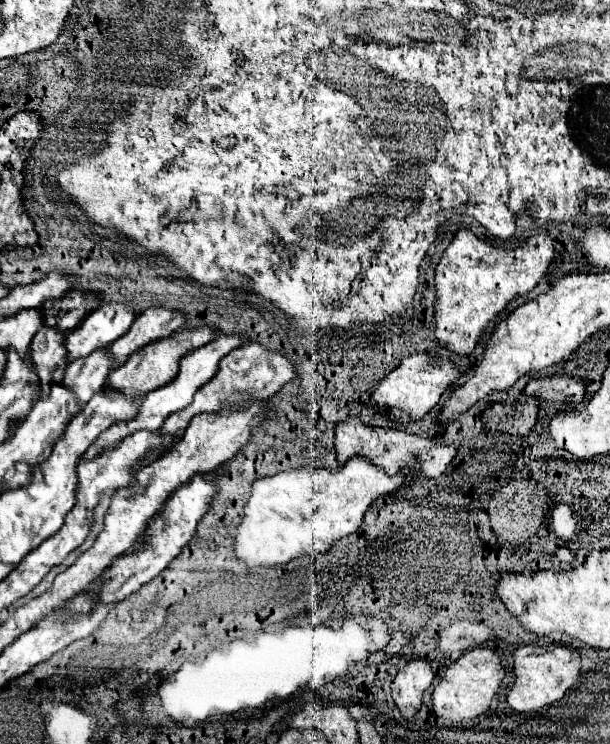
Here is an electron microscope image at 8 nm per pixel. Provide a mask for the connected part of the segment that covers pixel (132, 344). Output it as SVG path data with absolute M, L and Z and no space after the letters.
M148 308L134 320L130 330L122 338L112 342L108 350L118 364L124 364L130 354L144 348L146 344L172 336L178 328L184 326L184 322L186 316L182 312L172 312L166 308Z

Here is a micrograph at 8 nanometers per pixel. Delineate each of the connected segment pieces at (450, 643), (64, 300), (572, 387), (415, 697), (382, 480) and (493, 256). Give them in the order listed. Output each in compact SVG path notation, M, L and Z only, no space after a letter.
M454 622L440 632L438 650L444 654L454 654L454 652L464 654L476 646L486 644L490 638L492 638L490 628L484 624Z
M68 292L60 300L44 302L40 306L40 312L44 318L44 326L70 332L76 330L82 318L86 318L86 314L90 314L98 306L100 306L100 298L96 294Z
M554 376L542 380L530 380L524 388L526 396L534 396L546 402L564 402L564 404L580 404L584 400L584 382L572 376Z
M410 660L396 676L392 684L392 698L406 720L422 706L422 694L432 684L434 672L426 660Z
M352 458L336 470L296 468L276 476L260 478L252 484L242 522L234 538L234 554L246 568L278 568L300 556L320 556L334 542L354 534L368 506L378 498L402 486L410 474L388 476L364 458Z
M460 230L436 266L434 340L454 354L470 354L486 324L504 310L510 300L528 294L544 278L552 256L554 244L546 234L535 235L520 248L498 250L476 238L470 230Z

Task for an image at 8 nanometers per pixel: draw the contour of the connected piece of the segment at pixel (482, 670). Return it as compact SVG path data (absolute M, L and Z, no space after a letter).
M492 650L471 651L464 654L456 662L452 662L440 678L440 684L432 692L432 706L434 714L440 718L448 718L452 722L464 722L478 718L490 708L494 694L498 692L500 682L504 680L504 668L500 666L500 659Z

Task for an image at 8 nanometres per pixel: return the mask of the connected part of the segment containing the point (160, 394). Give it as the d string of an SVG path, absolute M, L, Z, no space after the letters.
M220 336L220 338L212 340L212 342L208 342L206 346L202 346L202 348L198 348L198 350L186 354L186 358L182 358L182 362L180 362L180 372L178 372L178 376L174 378L174 382L170 382L170 384L166 384L166 386L162 386L162 388L152 390L150 394L146 394L146 396L142 398L142 404L140 404L140 408L138 408L136 418L132 418L132 420L128 420L128 422L118 422L118 424L110 426L110 430L102 432L102 434L98 436L98 442L94 442L94 446L90 446L90 450L84 454L84 460L94 460L98 454L102 454L102 452L108 450L108 448L118 446L118 442L122 442L122 438L126 438L126 436L130 436L130 434L134 434L134 432L138 432L138 430L158 432L158 430L162 428L164 420L166 420L172 412L178 412L178 410L186 408L186 406L192 402L192 396L196 394L196 390L198 390L200 386L204 386L206 382L210 382L210 378L218 372L218 362L220 362L230 350L234 350L234 348L238 348L238 346L242 346L242 338L238 338L238 336Z

